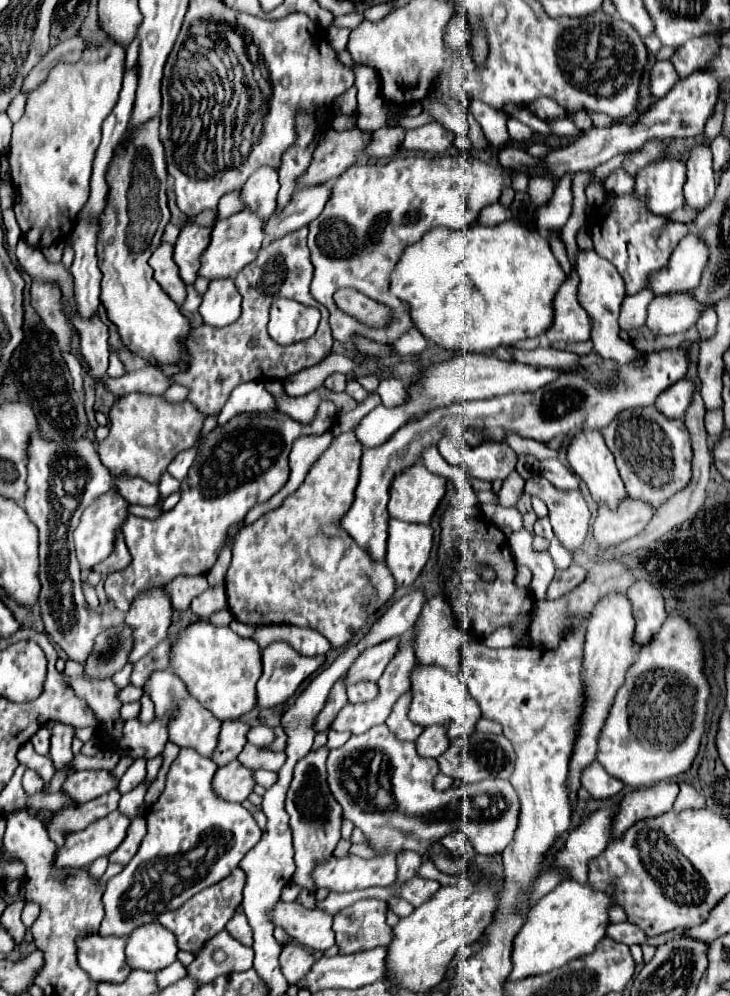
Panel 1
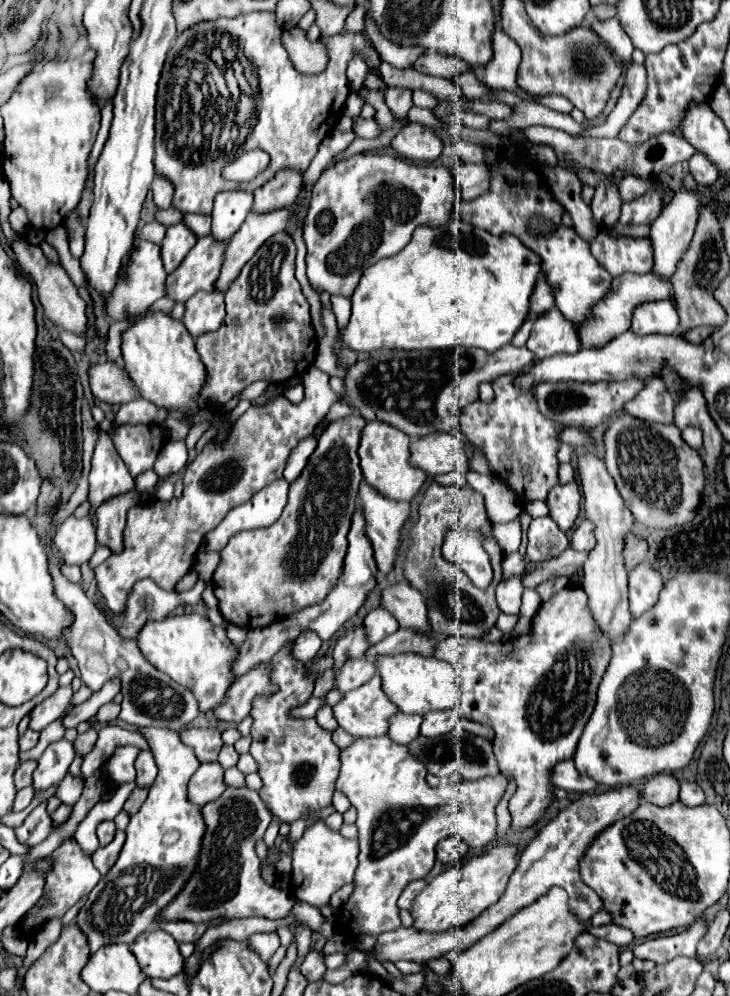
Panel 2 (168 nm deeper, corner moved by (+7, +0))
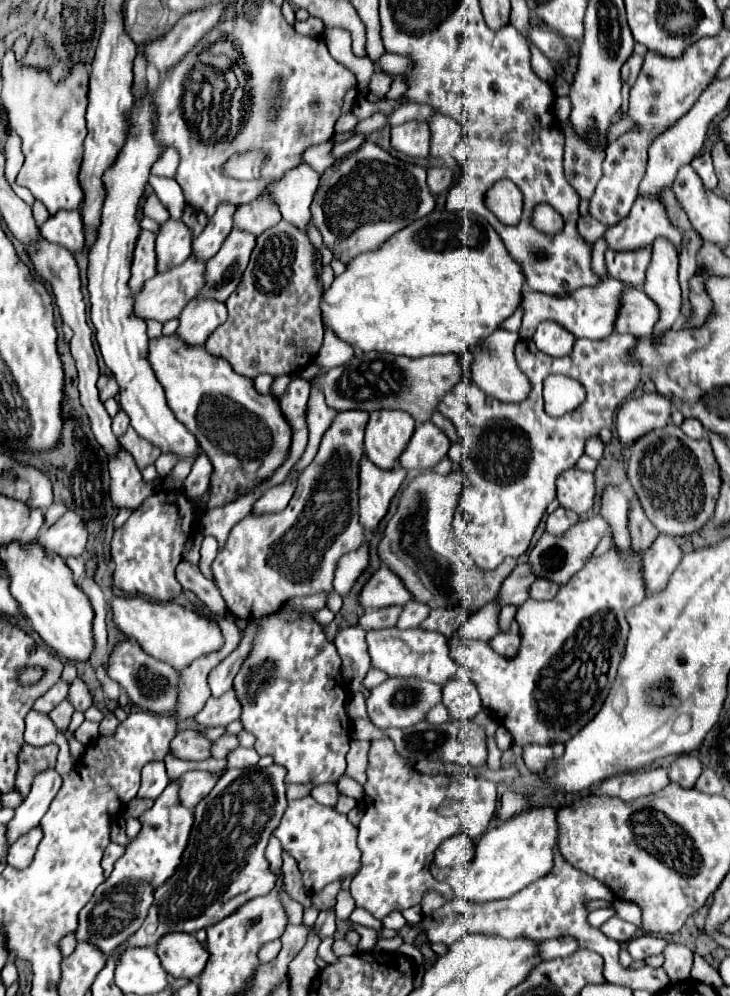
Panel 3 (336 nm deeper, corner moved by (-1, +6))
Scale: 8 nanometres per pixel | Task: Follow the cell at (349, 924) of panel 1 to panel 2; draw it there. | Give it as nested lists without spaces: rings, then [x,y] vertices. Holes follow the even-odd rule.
[[[388,736],[378,738],[358,738],[350,748],[342,750],[342,768],[340,778],[336,780],[336,788],[342,790],[352,806],[358,810],[356,826],[358,826],[358,868],[354,878],[354,892],[350,894],[346,906],[342,908],[342,920],[348,928],[350,936],[358,938],[364,934],[382,934],[396,930],[400,926],[400,908],[396,900],[400,898],[402,890],[414,882],[424,878],[434,866],[434,848],[440,840],[448,836],[458,836],[470,848],[484,848],[496,836],[496,814],[494,808],[502,800],[506,790],[504,774],[494,778],[480,778],[480,780],[464,780],[460,784],[440,784],[436,788],[426,784],[426,770],[424,764],[416,762],[408,754],[408,748],[402,744],[392,742]]]

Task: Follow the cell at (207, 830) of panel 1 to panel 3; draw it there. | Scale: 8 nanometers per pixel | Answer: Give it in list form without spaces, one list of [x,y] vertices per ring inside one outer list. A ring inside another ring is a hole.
[[[172,778],[166,790],[154,800],[154,806],[138,818],[142,830],[128,844],[124,856],[114,864],[112,874],[96,888],[92,900],[80,910],[76,938],[98,946],[106,956],[112,956],[112,952],[142,926],[148,908],[152,906],[154,890],[164,884],[164,880],[168,880],[168,876],[172,876],[172,872],[176,872],[180,866],[188,836],[192,832],[194,816],[192,810],[180,804],[178,790],[178,780]]]

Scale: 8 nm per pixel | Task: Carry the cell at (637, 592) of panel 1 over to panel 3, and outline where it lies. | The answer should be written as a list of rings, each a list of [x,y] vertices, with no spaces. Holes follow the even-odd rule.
[[[658,536],[656,542],[646,552],[642,552],[642,580],[648,594],[660,592],[664,584],[668,584],[682,556],[684,554],[672,536]]]

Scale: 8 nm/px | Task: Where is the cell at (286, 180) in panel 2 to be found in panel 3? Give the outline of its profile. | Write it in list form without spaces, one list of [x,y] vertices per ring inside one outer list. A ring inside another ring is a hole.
[[[260,196],[254,202],[238,206],[234,214],[234,228],[252,232],[252,234],[262,234],[264,230],[272,228],[276,222],[280,222],[280,210],[272,200],[260,200]]]

